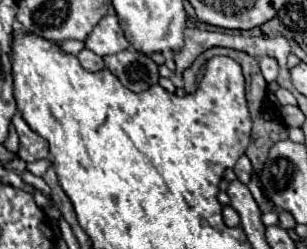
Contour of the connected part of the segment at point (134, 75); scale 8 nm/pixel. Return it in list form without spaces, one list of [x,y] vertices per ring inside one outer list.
[[[126,49],[116,55],[104,57],[106,69],[118,77],[118,81],[134,93],[146,91],[158,85],[158,65],[150,59],[150,55],[140,53],[136,49]]]

